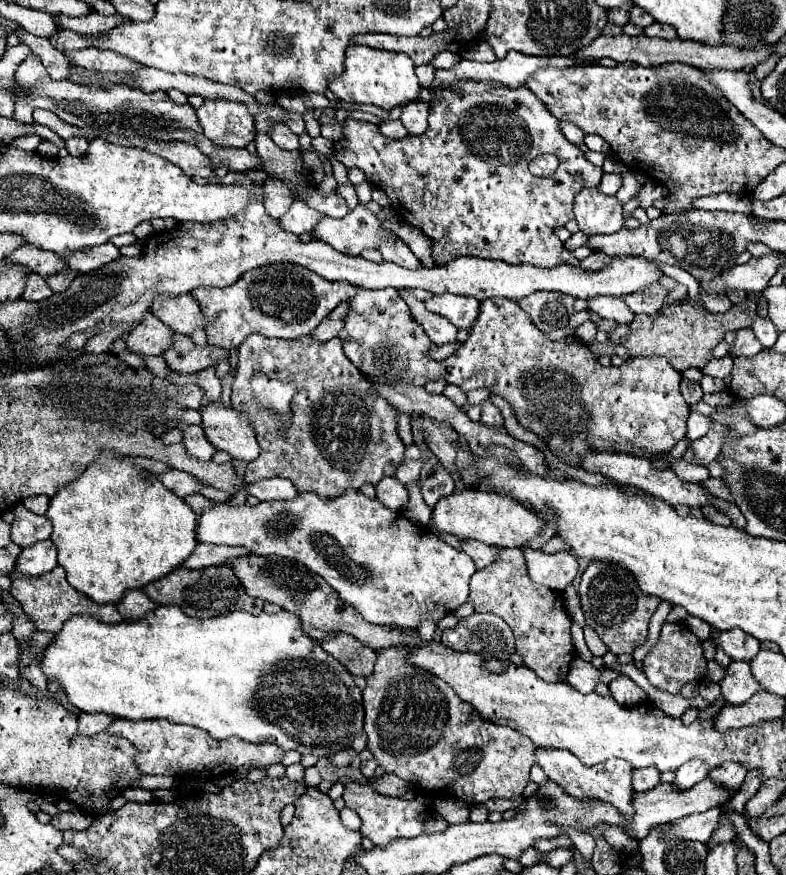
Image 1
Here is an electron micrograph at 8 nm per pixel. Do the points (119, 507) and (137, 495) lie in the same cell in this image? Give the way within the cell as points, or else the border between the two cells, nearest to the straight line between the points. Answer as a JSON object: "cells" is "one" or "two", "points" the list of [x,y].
{"cells":"one","points":[[129,503]]}

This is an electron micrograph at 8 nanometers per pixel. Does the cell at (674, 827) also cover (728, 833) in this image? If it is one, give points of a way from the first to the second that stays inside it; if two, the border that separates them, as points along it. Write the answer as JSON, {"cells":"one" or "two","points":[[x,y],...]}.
{"cells":"two","points":[[707,845],[707,842],[711,839],[713,832],[717,829],[721,808]]}

